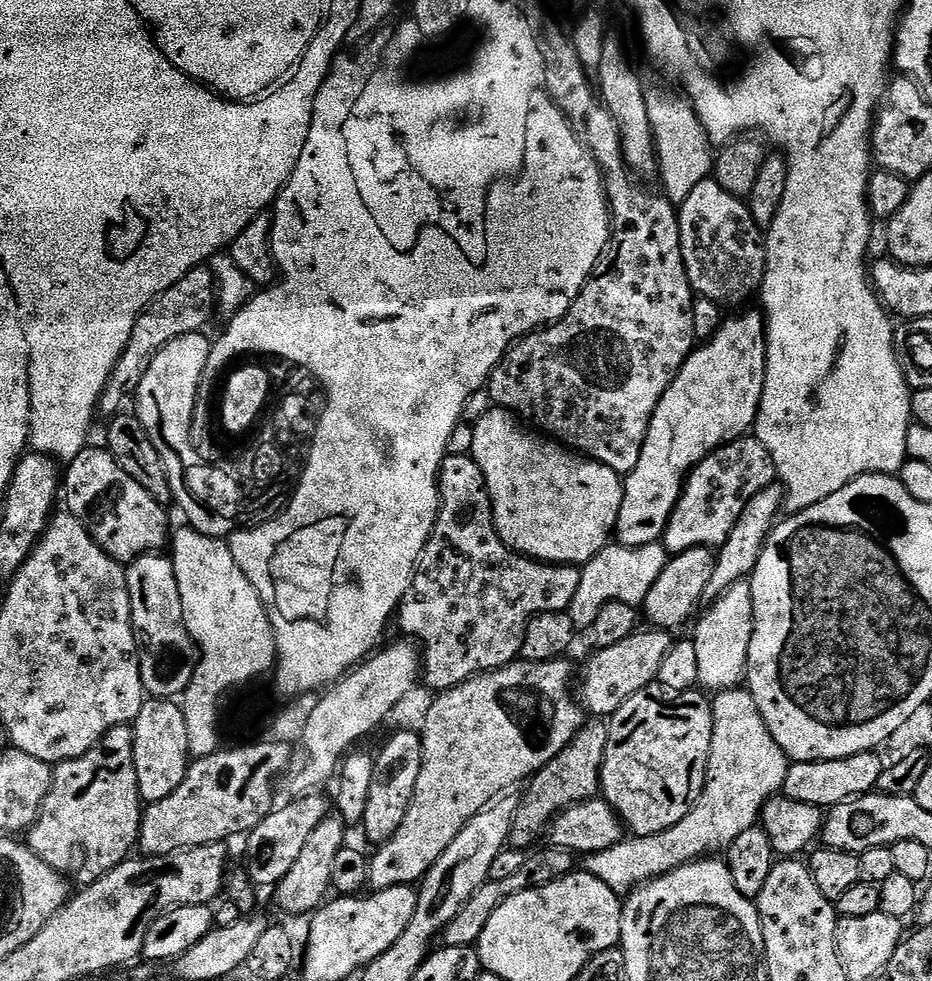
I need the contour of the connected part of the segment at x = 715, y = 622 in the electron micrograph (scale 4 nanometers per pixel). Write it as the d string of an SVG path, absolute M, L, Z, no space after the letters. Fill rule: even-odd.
M746 580L735 583L716 601L699 622L692 639L698 654L699 683L705 689L728 690L739 682L741 685L747 673L749 644L753 636L751 583Z

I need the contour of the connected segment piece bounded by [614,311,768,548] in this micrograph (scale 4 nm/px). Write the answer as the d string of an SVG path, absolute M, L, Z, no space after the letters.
M759 311L743 312L729 315L711 338L693 348L654 410L638 466L622 480L624 497L616 519L614 536L628 548L657 543L664 535L676 503L680 501L680 491L692 467L708 457L709 452L716 451L721 444L740 439L756 423L760 399L764 393L764 375L768 369L766 320Z

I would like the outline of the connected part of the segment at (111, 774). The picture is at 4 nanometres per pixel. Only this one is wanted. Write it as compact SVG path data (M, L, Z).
M119 724L105 734L95 748L73 760L64 760L55 765L52 782L47 785L44 804L33 826L26 832L26 843L42 862L46 862L55 872L77 880L77 885L93 884L99 876L106 875L129 855L131 848L137 847L140 839L140 817L142 797L140 779L136 773L138 763L132 747L134 738L129 725Z

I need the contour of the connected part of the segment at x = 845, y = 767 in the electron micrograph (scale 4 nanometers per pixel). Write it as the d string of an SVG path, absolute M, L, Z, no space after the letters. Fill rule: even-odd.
M879 751L859 752L853 756L847 756L841 760L801 760L793 763L788 769L786 782L784 783L783 795L798 802L812 804L821 810L831 810L835 804L842 803L843 800L854 796L867 796L877 787L879 776L882 775L886 767L885 761L880 761Z

